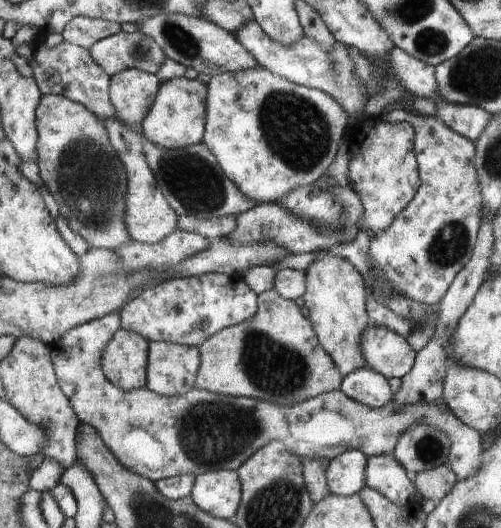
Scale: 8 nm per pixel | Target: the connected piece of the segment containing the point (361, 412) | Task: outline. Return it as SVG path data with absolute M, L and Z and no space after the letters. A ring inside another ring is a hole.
M116 312L78 325L50 345L51 355L60 388L69 398L81 423L91 424L124 466L146 476L149 481L156 482L181 474L198 476L210 471L238 470L254 453L275 440L286 443L301 458L330 460L347 450L362 451L367 458L381 454L391 455L397 438L414 424L425 424L443 432L450 439L451 456L447 466L455 474L457 481L473 477L482 466L484 449L481 448L480 433L463 425L441 399L427 403L398 404L391 398L381 407L370 408L349 399L339 390L333 390L309 398L306 402L283 407L255 398L226 396L196 387L186 394L171 397L155 393L147 386L125 391L107 379L101 365L105 348L115 332L121 328L121 315Z

